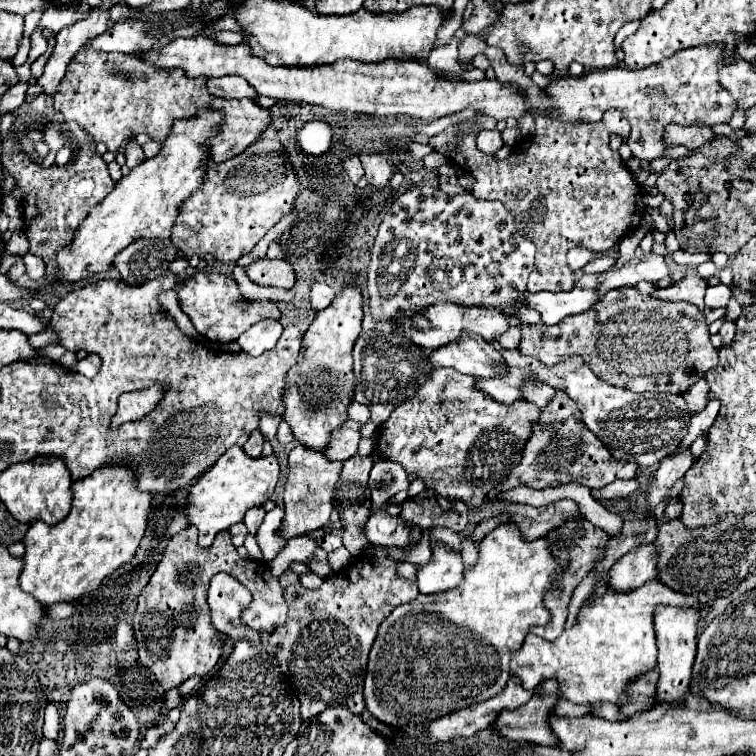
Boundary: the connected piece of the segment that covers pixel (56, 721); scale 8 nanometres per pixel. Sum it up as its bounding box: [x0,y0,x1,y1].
[43,702,60,741]

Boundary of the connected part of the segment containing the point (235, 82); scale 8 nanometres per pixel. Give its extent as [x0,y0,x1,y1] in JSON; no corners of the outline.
[208,76,258,99]

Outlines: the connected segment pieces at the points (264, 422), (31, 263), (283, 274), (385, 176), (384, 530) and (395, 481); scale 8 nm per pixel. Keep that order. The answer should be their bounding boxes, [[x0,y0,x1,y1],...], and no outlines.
[[260,413,282,441],[24,253,44,279],[246,259,296,289],[362,155,392,189],[362,511,410,547],[368,461,410,509]]

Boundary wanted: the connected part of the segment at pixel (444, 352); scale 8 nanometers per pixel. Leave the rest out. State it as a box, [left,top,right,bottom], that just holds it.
[428,333,502,377]

